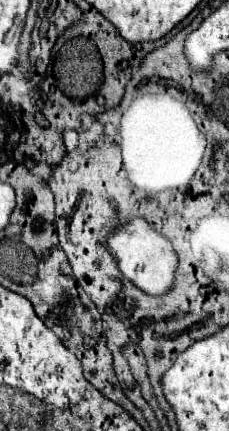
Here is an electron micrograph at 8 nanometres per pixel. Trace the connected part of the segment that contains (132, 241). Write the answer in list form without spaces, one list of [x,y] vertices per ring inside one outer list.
[[[128,218],[124,224],[118,222],[104,236],[104,240],[100,240],[100,244],[112,254],[112,258],[116,258],[118,270],[124,274],[124,278],[128,278],[144,294],[162,296],[172,290],[174,272],[178,266],[178,254],[168,242],[168,238],[162,236],[158,230],[154,230],[146,222],[146,218]]]

